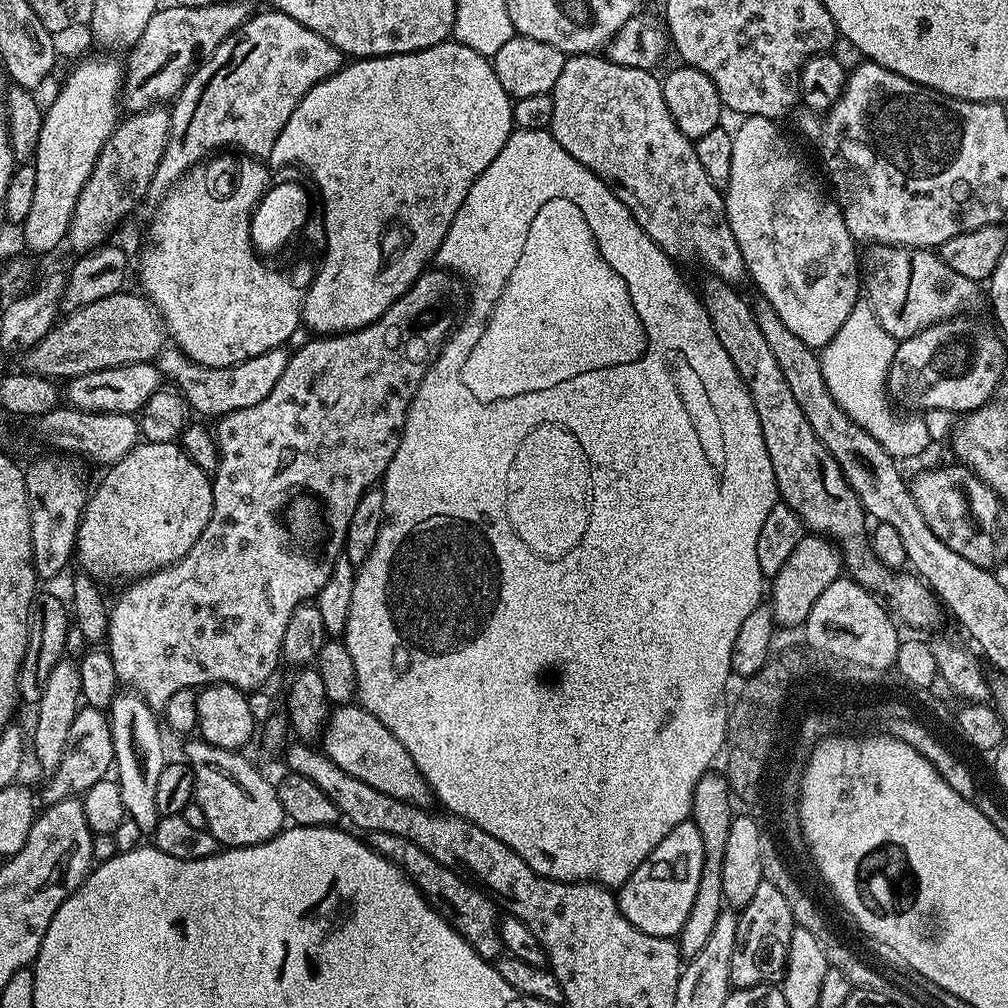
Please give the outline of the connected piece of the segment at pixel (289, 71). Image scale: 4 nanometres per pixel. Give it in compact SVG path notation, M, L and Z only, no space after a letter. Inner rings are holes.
M275 10L263 11L257 11L236 32L230 33L217 49L208 56L208 59L203 61L192 72L185 82L183 90L174 97L174 103L170 108L172 121L170 122L170 134L166 142L166 150L162 154L162 162L158 162L158 170L152 179L150 192L153 197L159 198L163 196L173 184L180 180L180 177L189 168L199 164L201 160L217 150L235 150L237 153L247 154L253 158L267 158L270 150L274 150L274 142L278 142L278 134L282 134L282 126L286 126L286 122L290 122L290 114L294 114L298 102L302 102L302 98L315 84L335 74L345 63L346 57L344 53L339 52L334 46L330 46L330 42L326 42L326 38L322 38L322 34L314 34L314 30L306 30L306 26L302 26L302 22L294 22L294 18L290 18L281 12Z

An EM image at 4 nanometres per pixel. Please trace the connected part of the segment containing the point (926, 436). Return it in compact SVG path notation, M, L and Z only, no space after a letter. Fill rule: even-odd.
M858 302L850 318L842 322L842 330L834 334L832 341L819 353L819 358L822 378L826 378L826 386L834 402L838 402L838 406L846 410L850 419L858 422L858 426L862 426L866 434L874 438L874 442L882 442L890 455L895 456L897 461L905 462L904 460L912 460L927 450L932 432L924 421L927 419L917 418L912 414L899 416L889 397L886 369L894 358L897 343L893 336L882 330L872 305Z

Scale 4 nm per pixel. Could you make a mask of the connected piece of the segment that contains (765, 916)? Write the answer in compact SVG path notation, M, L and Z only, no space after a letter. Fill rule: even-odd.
M765 879L738 917L737 942L730 958L731 987L738 989L763 984L779 985L783 981L788 961L790 934L797 928L790 902L786 902L786 894L782 894L774 882Z

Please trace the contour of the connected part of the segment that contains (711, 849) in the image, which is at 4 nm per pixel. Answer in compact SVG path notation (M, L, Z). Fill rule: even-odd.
M710 770L700 779L694 790L691 821L698 826L698 834L702 834L704 847L704 869L702 878L698 882L698 894L694 894L694 906L690 906L690 914L682 926L678 943L680 954L685 961L695 958L709 941L710 932L714 929L714 922L718 920L720 912L725 911L724 891L722 890L722 858L726 854L726 838L730 838L730 826L734 809L734 795L728 785L728 777L716 770Z

